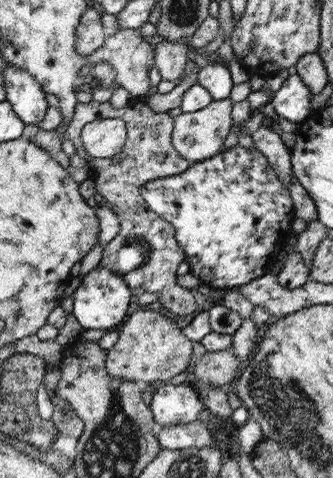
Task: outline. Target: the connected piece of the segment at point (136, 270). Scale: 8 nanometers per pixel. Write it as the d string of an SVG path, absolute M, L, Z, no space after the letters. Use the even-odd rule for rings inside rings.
M131 98L122 108L113 108L109 101L76 103L70 123L65 128L66 138L74 146L75 154L87 161L93 173L96 193L108 204L118 218L119 231L106 243L100 257L100 268L119 274L128 286L140 287L158 294L158 302L172 316L190 314L198 305L189 289L176 284L176 266L185 259L184 251L175 239L174 227L157 216L144 204L139 190L148 181L174 176L191 164L170 146L173 118L168 112L155 113L145 98ZM99 118L121 118L125 122L125 142L119 154L108 158L90 157L82 149L80 134L87 122Z

